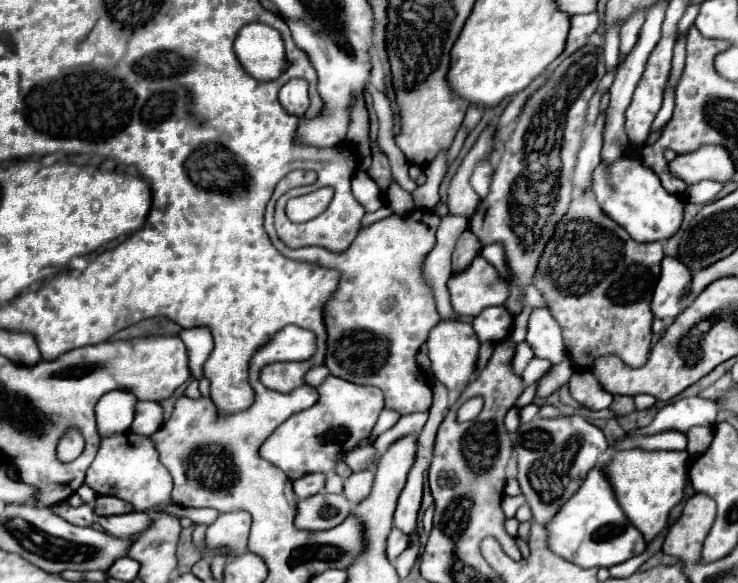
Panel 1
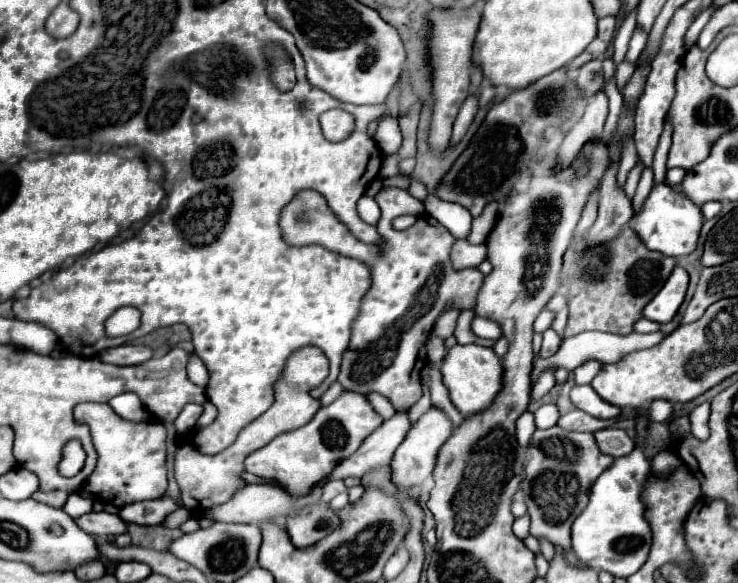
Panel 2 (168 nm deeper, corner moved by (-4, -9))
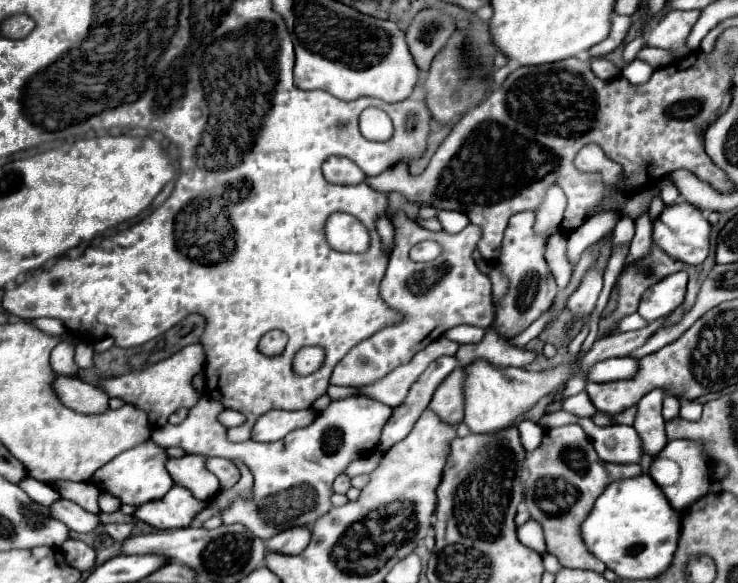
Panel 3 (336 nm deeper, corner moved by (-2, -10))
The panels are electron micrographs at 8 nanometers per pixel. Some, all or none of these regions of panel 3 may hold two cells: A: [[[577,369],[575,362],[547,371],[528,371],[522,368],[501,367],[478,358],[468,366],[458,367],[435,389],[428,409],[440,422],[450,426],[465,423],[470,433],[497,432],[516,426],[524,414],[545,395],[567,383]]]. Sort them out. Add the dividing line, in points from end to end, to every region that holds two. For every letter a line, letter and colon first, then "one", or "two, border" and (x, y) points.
A: two, border (462, 367), (463, 395), (462, 422)

